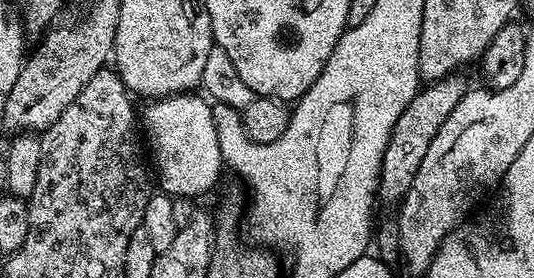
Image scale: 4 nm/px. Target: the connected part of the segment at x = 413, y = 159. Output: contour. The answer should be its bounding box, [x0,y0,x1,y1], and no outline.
[376,73,467,204]

